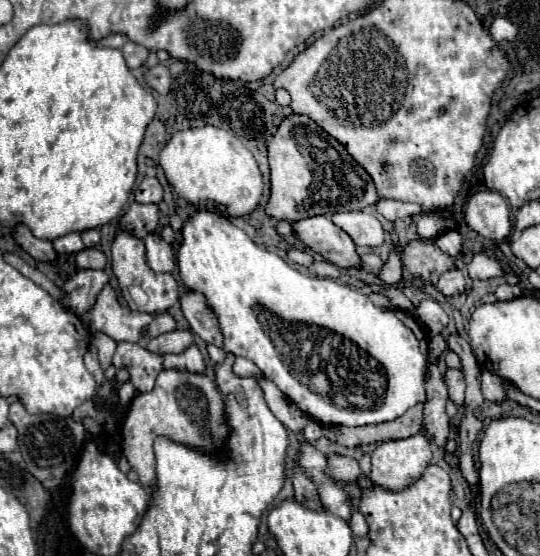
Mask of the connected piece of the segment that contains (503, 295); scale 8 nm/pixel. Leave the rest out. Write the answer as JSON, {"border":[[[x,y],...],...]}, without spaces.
{"border":[[[501,284],[497,290],[495,290],[495,296],[497,300],[511,300],[511,298],[519,298],[521,296],[521,288],[519,284]]]}

